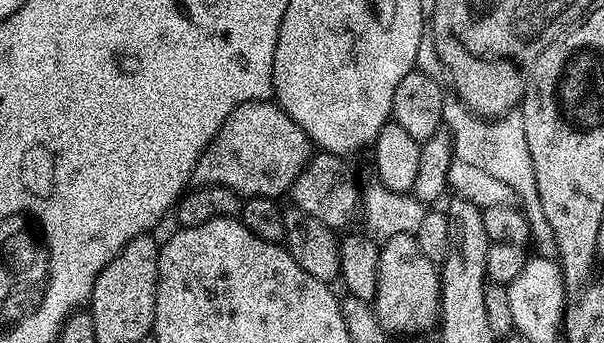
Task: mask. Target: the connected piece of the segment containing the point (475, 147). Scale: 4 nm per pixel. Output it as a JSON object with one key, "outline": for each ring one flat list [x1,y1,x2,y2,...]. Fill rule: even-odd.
{"outline":[[453,96,446,97,441,117,449,136,453,139,455,157,466,164,472,164,474,168,480,168,482,172,495,176,495,180,503,180,503,184,513,189,519,202,521,198,520,205,523,207,525,219,529,221,532,241,534,243,537,241,536,253,556,259,555,236,551,232,551,224,547,224,543,216,543,208,535,184,535,168,531,160,531,152,527,152,527,136,523,132,521,121,514,121,513,126,497,126,501,124,494,124,482,118,480,114,473,113,464,102]]}

